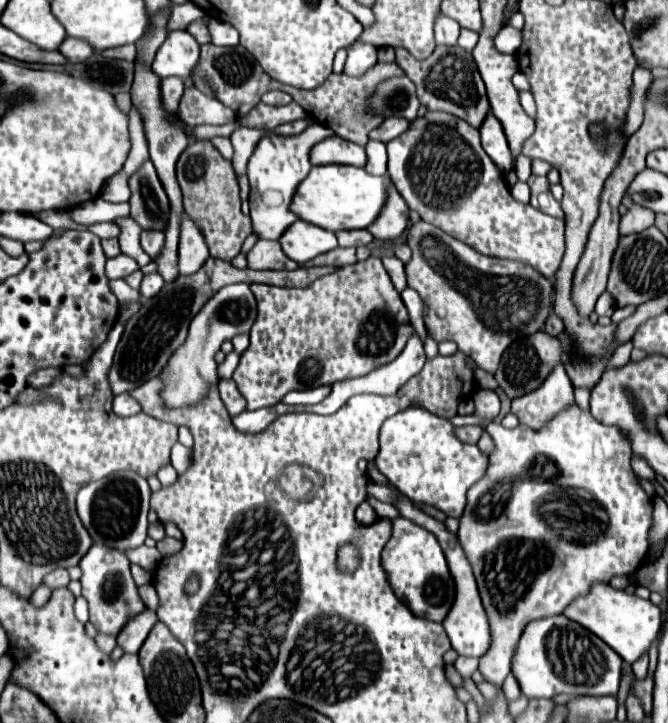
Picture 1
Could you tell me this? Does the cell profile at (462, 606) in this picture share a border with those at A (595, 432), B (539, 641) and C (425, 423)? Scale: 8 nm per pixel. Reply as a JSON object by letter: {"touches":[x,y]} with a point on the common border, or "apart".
{"A":{"touches":[478,593]},"B":"apart","C":{"touches":[406,497]}}

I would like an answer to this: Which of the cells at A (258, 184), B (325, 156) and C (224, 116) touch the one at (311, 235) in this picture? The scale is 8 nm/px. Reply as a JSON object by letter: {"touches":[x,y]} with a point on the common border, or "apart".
{"A":{"touches":[287,228]},"B":"apart","C":"apart"}

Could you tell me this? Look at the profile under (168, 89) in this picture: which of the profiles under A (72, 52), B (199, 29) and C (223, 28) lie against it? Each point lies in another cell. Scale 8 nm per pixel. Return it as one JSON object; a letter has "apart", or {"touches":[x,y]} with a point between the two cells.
{"A":"apart","B":"apart","C":"apart"}

